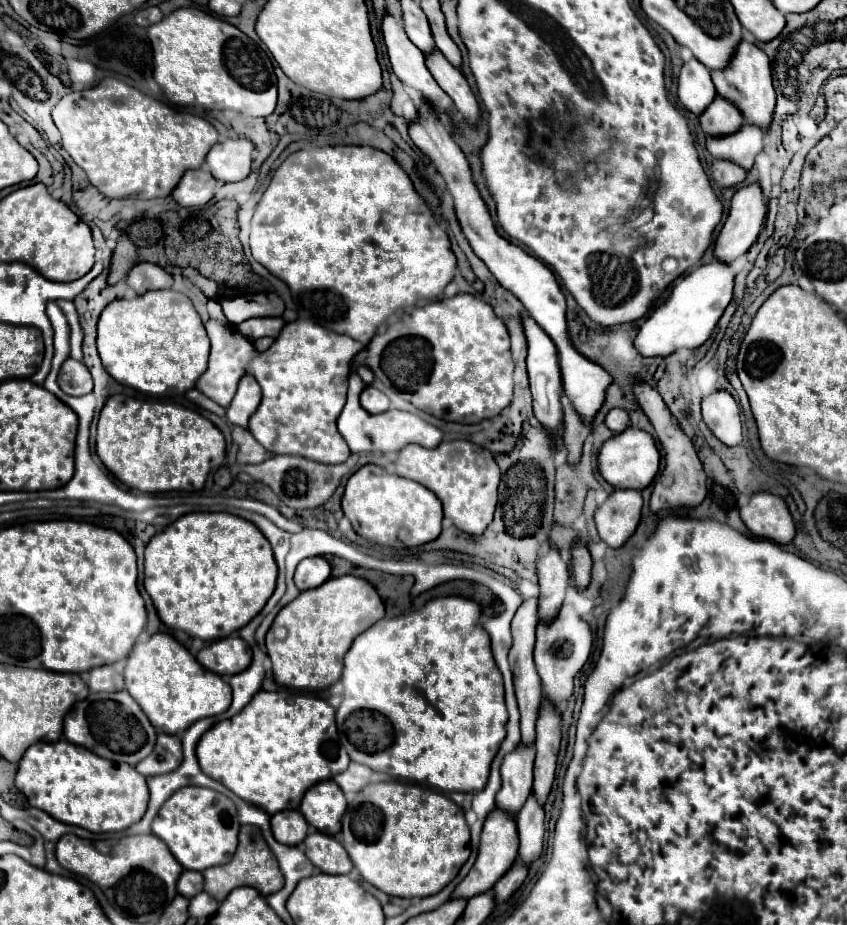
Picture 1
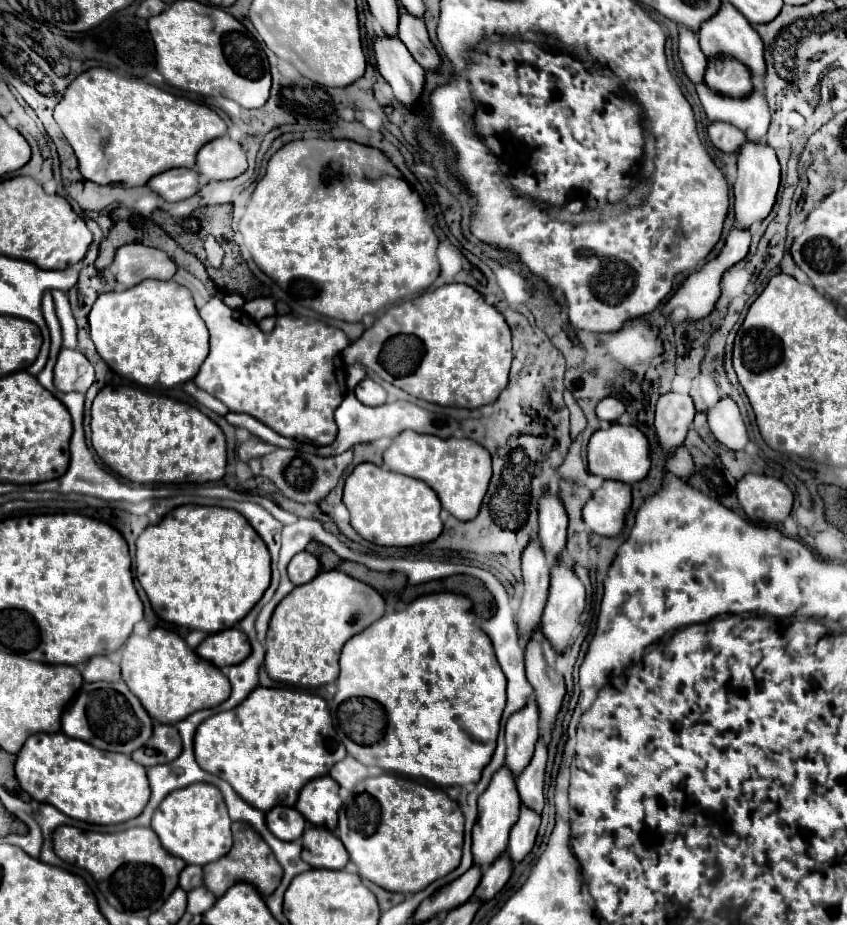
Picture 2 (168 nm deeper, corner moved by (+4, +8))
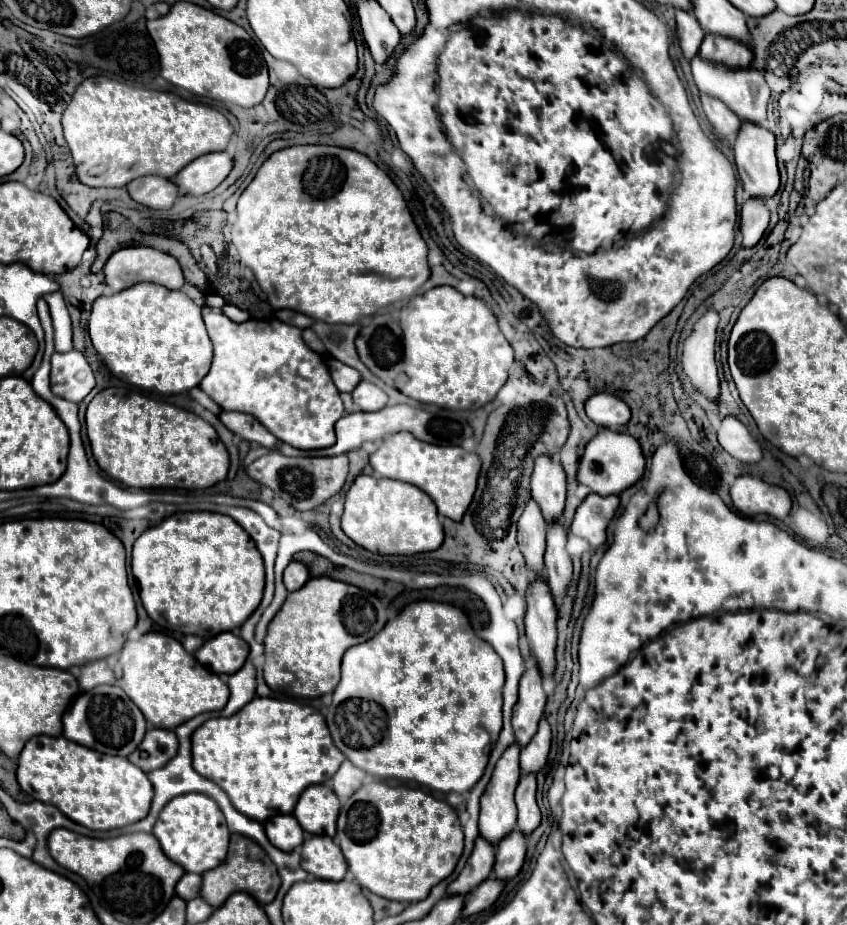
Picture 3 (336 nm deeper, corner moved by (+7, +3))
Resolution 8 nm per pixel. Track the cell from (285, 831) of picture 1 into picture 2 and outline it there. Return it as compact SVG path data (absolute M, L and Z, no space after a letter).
M276 806L266 812L270 832L280 840L298 840L304 832L306 820L296 808Z

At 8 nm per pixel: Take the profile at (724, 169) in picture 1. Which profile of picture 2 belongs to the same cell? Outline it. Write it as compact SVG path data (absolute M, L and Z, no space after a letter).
M710 124L708 136L710 142L724 154L738 152L746 140L746 136L738 128L732 128L730 124Z

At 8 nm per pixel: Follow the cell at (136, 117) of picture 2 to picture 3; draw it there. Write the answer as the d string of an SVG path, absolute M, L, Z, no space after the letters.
M105 75L85 79L71 103L63 113L63 133L67 145L71 149L71 157L77 169L77 177L89 187L125 187L129 181L141 175L159 175L159 177L175 177L189 161L213 153L225 151L233 127L227 117L203 103L191 103L181 99L175 93L153 91L143 87L131 87L127 83L109 79Z

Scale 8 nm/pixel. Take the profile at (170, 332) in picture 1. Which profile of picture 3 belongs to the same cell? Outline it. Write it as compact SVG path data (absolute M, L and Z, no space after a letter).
M141 282L115 295L99 297L93 303L89 335L95 351L105 359L109 371L117 379L135 385L141 391L159 395L179 395L197 387L211 369L213 345L201 317L201 307L195 305L183 291L171 291L157 283Z

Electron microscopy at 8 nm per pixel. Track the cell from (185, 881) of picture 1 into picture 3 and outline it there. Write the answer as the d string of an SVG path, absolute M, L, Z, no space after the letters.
M185 873L181 877L181 881L175 887L175 893L183 899L183 901L191 901L193 897L199 897L199 889L201 889L201 875L193 875L193 873Z

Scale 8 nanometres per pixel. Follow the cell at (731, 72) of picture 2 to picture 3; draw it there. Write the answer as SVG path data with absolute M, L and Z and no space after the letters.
M707 33L701 43L701 55L711 61L725 63L729 67L749 67L747 61L753 59L753 51L749 45L743 45L731 37Z

